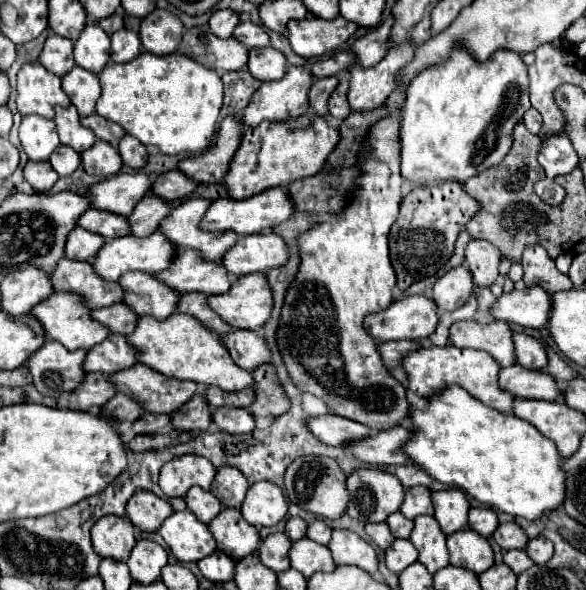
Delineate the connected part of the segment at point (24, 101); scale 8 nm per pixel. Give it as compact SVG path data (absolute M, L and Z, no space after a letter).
M26 63L18 71L16 103L20 115L39 115L52 119L54 105L68 107L70 99L60 87L60 77L48 73L40 63Z

